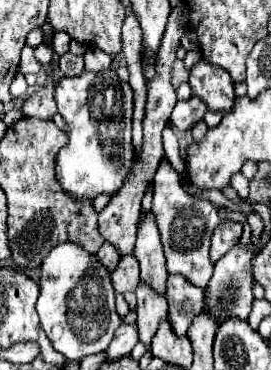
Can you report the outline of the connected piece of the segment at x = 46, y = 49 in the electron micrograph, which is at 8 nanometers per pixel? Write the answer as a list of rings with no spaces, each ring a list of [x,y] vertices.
[[[39,44],[35,48],[35,56],[37,56],[37,60],[41,60],[41,64],[49,64],[53,54],[55,54],[55,50],[53,50],[51,44]]]

